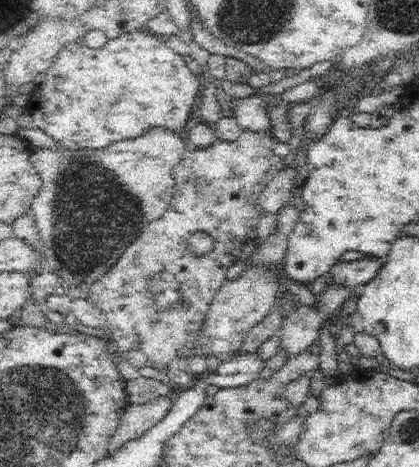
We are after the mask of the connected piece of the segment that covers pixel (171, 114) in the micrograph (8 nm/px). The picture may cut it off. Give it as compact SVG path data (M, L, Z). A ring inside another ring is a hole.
M142 34L140 46L148 56L130 56L130 38L110 40L104 48L90 48L72 41L62 46L44 71L46 80L37 85L28 102L32 126L43 130L62 146L92 146L104 148L114 142L133 139L146 132L152 124L183 130L200 84L200 75L186 68L181 56L165 45L165 40Z

